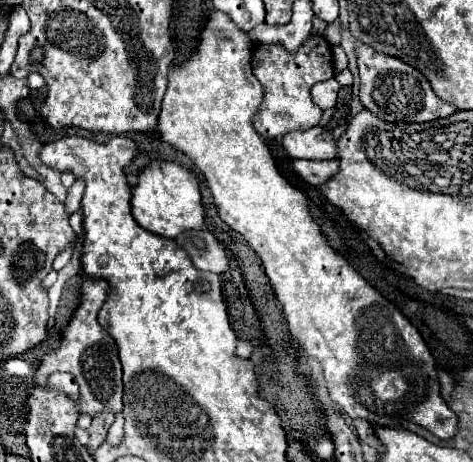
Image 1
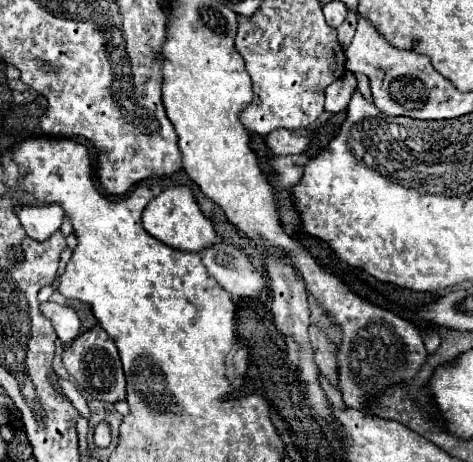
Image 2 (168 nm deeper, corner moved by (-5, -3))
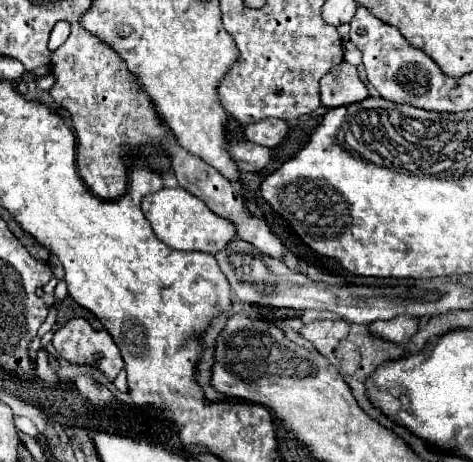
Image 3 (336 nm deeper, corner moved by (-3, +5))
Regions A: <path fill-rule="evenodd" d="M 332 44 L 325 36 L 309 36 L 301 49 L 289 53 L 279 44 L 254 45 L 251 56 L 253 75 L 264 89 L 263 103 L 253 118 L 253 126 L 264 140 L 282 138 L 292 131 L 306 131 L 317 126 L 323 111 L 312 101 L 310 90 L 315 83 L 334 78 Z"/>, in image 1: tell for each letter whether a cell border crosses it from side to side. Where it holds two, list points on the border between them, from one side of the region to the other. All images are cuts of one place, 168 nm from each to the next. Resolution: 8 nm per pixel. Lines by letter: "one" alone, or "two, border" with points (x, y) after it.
A: one

